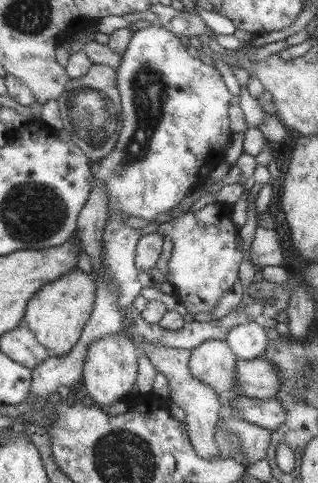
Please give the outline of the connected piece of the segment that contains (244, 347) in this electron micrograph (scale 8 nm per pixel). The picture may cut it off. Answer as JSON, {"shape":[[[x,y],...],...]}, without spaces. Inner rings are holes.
{"shape":[[[254,321],[229,328],[223,340],[230,346],[231,352],[238,360],[260,358],[268,342],[265,330]]]}

